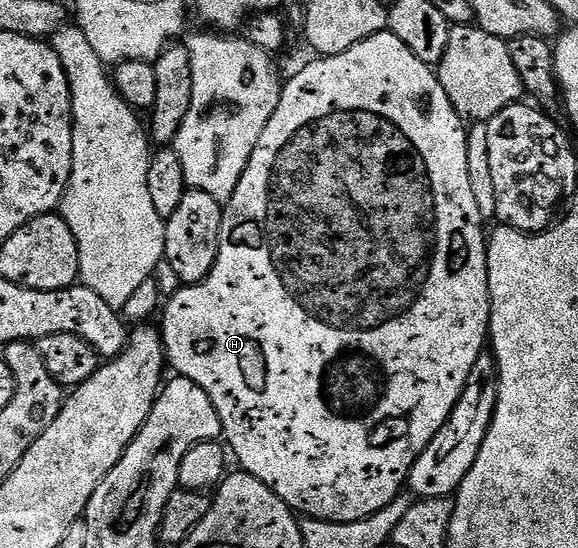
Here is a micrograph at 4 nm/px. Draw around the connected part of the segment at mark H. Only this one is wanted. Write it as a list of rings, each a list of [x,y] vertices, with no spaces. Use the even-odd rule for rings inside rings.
[[[390,32],[374,34],[369,36],[361,44],[349,48],[349,52],[341,52],[337,56],[319,56],[314,59],[308,66],[303,66],[290,79],[284,81],[283,91],[279,97],[277,108],[273,116],[269,116],[269,124],[265,124],[265,132],[261,132],[259,146],[253,152],[241,180],[237,184],[235,194],[225,203],[223,219],[221,220],[221,236],[219,237],[219,251],[217,260],[209,272],[209,276],[204,282],[184,285],[183,290],[179,290],[171,299],[166,299],[165,305],[161,310],[161,333],[163,336],[163,346],[167,349],[167,361],[170,369],[178,377],[193,380],[206,392],[209,400],[213,400],[213,408],[217,408],[217,416],[221,416],[223,425],[222,437],[229,447],[230,453],[240,462],[242,469],[248,474],[252,474],[257,480],[269,487],[290,510],[294,510],[296,515],[306,516],[309,518],[320,518],[326,522],[356,522],[365,520],[381,508],[388,506],[394,498],[400,497],[399,490],[408,485],[411,469],[416,460],[425,452],[425,448],[437,436],[437,432],[442,430],[451,419],[453,408],[459,402],[463,390],[467,387],[469,372],[473,364],[485,352],[485,347],[489,342],[489,331],[491,328],[491,297],[489,296],[489,276],[487,275],[487,243],[488,239],[483,238],[483,226],[485,220],[477,208],[477,200],[473,197],[473,187],[469,184],[469,156],[467,155],[467,132],[468,127],[464,119],[449,104],[449,96],[445,96],[445,88],[441,88],[439,75],[432,67],[427,66],[397,36]]]

